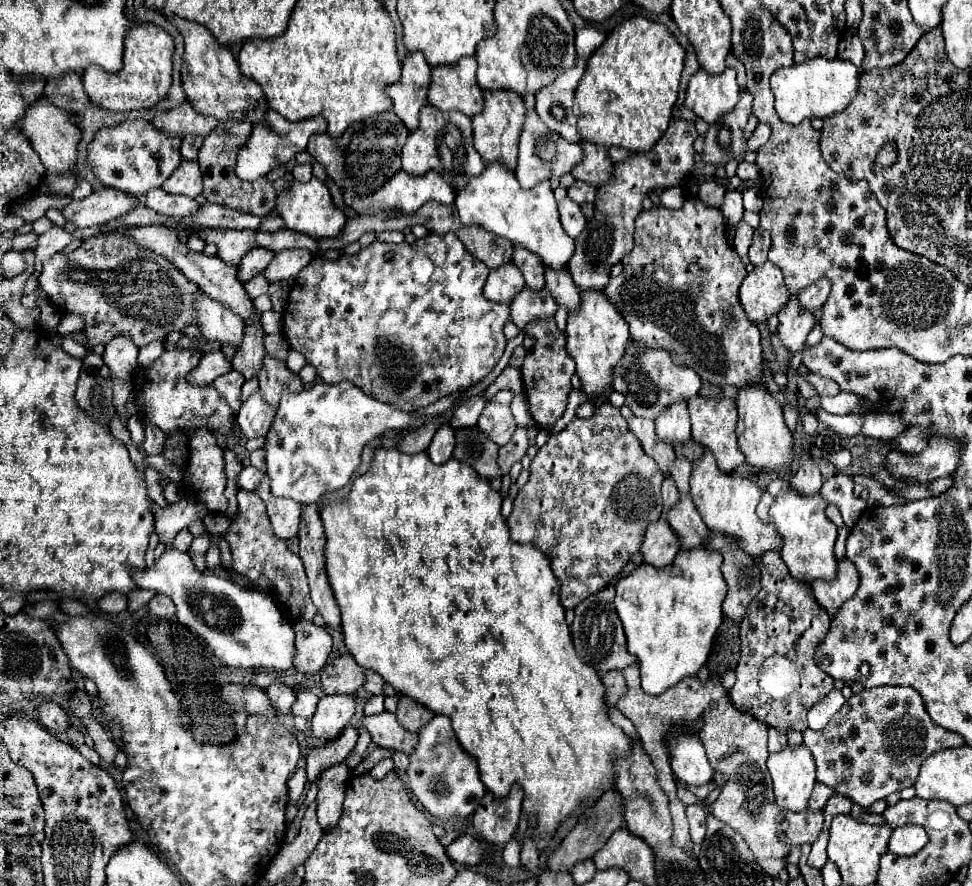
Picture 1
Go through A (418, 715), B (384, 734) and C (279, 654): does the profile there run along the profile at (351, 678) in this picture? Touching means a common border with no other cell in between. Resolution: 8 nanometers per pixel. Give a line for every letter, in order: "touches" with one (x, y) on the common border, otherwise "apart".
A: apart
B: apart
C: apart

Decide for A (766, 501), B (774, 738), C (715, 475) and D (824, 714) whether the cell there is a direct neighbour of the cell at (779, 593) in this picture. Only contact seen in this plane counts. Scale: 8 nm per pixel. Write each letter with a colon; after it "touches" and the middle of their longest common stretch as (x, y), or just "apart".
A: apart
B: touches (778, 728)
C: touches (767, 550)
D: touches (812, 705)

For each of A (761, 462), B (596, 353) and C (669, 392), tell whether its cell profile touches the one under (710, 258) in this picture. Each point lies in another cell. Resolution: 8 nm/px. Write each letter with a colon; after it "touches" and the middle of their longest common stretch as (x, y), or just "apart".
A: touches (752, 381)
B: touches (619, 312)
C: touches (670, 356)

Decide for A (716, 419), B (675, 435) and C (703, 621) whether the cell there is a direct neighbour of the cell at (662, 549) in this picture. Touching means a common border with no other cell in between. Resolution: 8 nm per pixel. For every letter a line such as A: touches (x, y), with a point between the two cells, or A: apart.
A: apart
B: apart
C: touches (662, 567)

